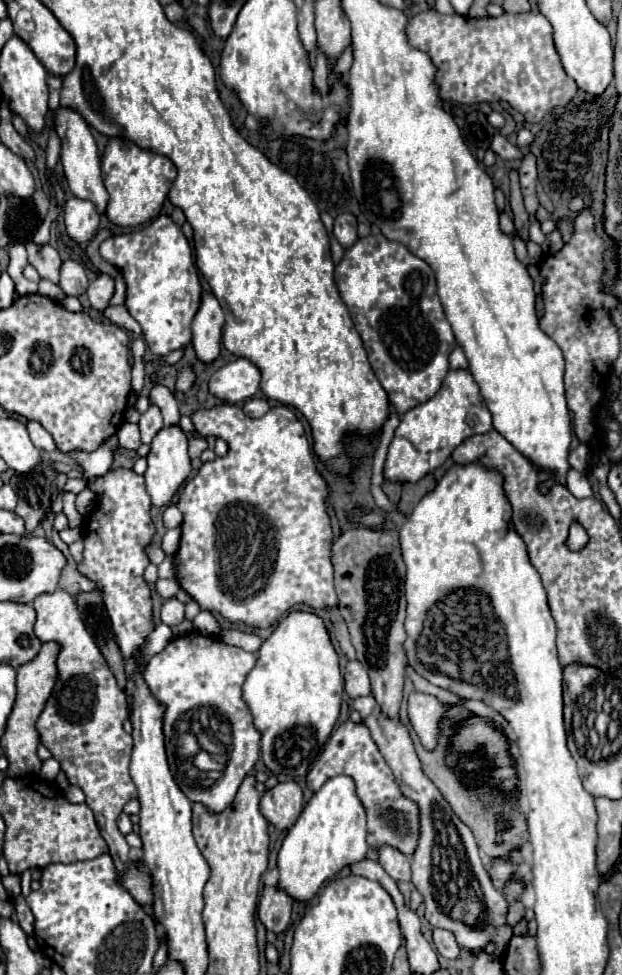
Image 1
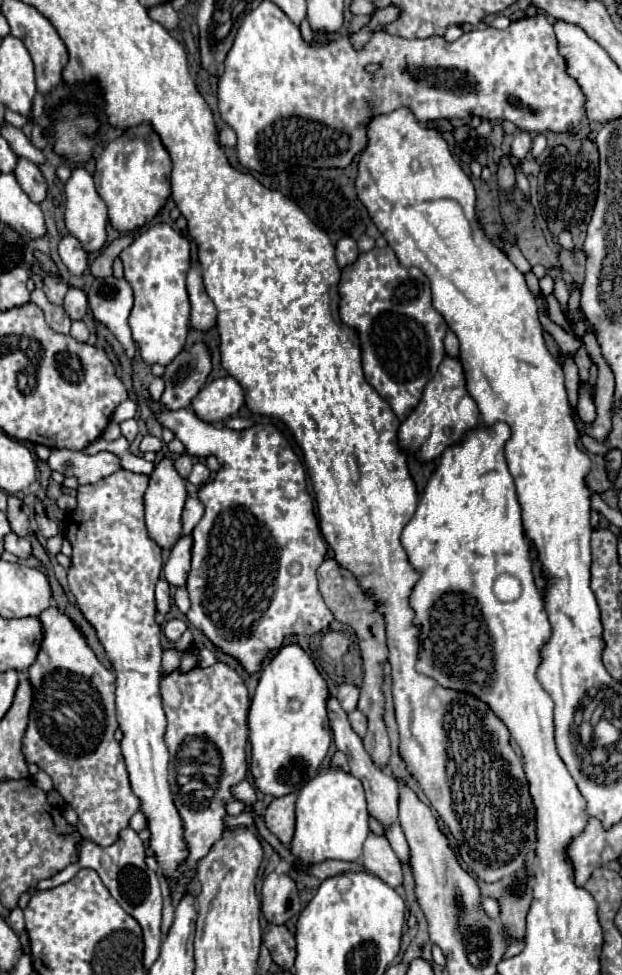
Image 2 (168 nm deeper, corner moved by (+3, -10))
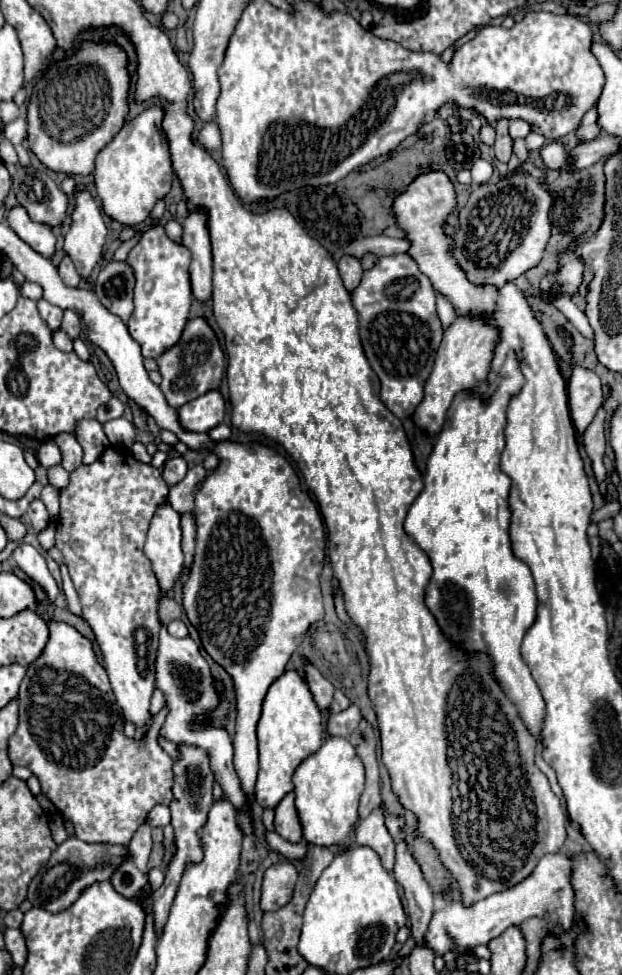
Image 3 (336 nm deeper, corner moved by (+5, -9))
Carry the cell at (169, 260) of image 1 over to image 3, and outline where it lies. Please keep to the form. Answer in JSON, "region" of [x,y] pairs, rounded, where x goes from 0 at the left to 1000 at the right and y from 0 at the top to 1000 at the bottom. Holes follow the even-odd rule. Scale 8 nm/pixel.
{"region":[[[256,229],[233,237],[220,251],[207,257],[204,272],[214,276],[220,290],[217,319],[204,329],[204,337],[211,346],[227,354],[230,366],[236,368],[256,368],[291,348],[310,309],[304,292],[304,270],[307,257],[297,251],[275,247],[265,239],[265,233]]]}

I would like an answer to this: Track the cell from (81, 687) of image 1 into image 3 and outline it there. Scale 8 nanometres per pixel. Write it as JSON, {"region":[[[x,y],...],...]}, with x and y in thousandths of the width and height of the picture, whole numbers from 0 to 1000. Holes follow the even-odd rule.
{"region":[[[82,637],[79,657],[47,684],[31,707],[31,746],[14,758],[14,776],[21,785],[50,789],[63,799],[69,813],[117,844],[121,856],[140,865],[204,867],[217,850],[233,844],[236,834],[262,824],[275,824],[275,776],[256,766],[252,758],[270,725],[262,724],[248,743],[228,757],[198,754],[198,731],[185,721],[172,688],[156,678],[146,659],[114,641]]]}

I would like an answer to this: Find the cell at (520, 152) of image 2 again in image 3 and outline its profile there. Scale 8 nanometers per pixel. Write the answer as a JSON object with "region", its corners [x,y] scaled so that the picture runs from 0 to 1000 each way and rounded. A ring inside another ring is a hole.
{"region":[[[822,122],[818,124],[818,138],[825,145],[844,143],[850,136],[854,136],[854,130],[847,128],[847,124],[841,124],[841,122]]]}

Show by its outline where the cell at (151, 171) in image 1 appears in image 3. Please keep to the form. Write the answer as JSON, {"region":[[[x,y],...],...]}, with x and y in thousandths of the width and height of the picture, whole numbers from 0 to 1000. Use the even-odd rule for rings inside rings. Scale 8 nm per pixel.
{"region":[[[259,110],[233,112],[217,122],[201,126],[198,132],[182,141],[182,145],[169,149],[156,159],[150,182],[156,202],[162,204],[162,212],[178,225],[204,233],[233,229],[240,225],[246,210],[256,204],[262,204],[275,194],[278,173],[272,163],[268,141],[259,132],[259,122],[262,122]]]}

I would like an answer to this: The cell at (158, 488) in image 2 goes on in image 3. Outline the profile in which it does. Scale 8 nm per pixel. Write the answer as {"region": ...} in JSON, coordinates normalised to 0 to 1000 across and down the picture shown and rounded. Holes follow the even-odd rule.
{"region":[[[262,514],[243,532],[233,555],[233,569],[243,573],[259,604],[275,604],[291,590],[294,567],[291,528],[275,520],[272,514]]]}

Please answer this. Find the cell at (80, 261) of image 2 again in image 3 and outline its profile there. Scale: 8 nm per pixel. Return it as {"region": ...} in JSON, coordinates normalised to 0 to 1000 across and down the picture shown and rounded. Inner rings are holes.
{"region":[[[105,262],[101,268],[95,270],[95,282],[101,284],[101,288],[108,288],[108,292],[121,292],[121,294],[130,292],[130,284],[127,284],[127,280],[124,280],[111,262]]]}

